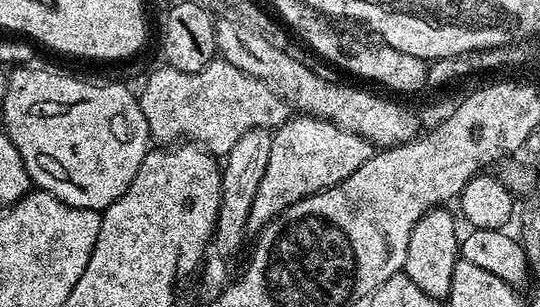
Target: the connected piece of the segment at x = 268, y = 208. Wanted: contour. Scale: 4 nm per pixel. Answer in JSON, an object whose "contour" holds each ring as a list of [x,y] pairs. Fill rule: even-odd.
{"contour":[[[307,114],[293,115],[272,132],[266,174],[258,185],[254,206],[250,206],[249,233],[259,234],[275,216],[294,206],[294,202],[350,178],[373,154],[374,146],[369,140],[342,130],[330,120]]]}

